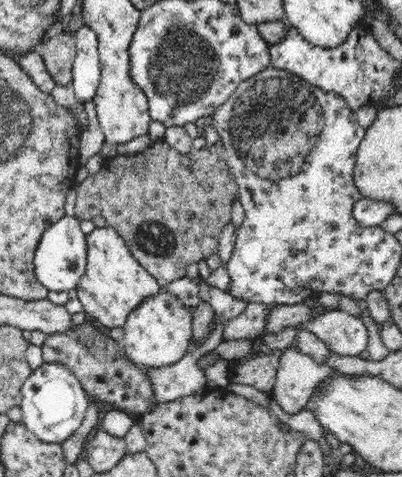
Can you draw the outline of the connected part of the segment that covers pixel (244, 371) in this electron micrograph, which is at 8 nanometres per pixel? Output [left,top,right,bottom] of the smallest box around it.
[228,351,283,392]

